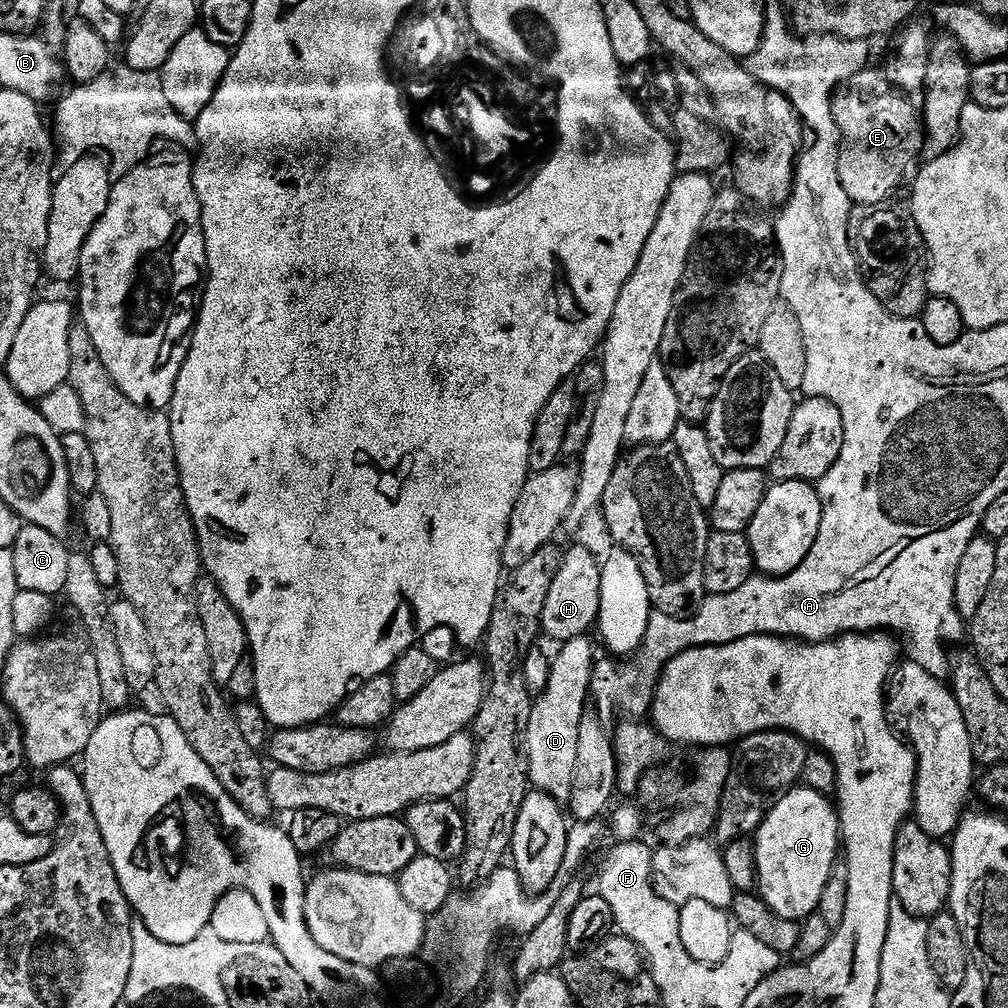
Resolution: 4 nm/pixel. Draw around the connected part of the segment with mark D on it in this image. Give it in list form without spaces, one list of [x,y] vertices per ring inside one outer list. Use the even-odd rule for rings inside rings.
[[[585,635],[563,641],[559,645],[560,653],[551,657],[550,682],[546,682],[546,690],[535,697],[530,714],[530,726],[524,743],[524,749],[528,752],[528,779],[531,787],[561,802],[567,802],[572,793],[574,761],[578,758],[578,726],[584,717],[586,711],[584,702],[589,699],[594,679],[592,644],[589,640],[589,637]]]

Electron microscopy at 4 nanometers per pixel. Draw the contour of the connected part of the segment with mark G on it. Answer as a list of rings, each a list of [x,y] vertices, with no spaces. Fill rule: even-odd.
[[[803,786],[785,791],[771,805],[768,815],[754,833],[754,843],[758,866],[758,895],[764,899],[766,906],[770,906],[770,910],[774,910],[774,914],[782,914],[782,918],[797,922],[807,920],[819,909],[822,890],[826,890],[826,882],[830,882],[830,874],[836,869],[838,857],[842,852],[840,817],[833,801]]]

